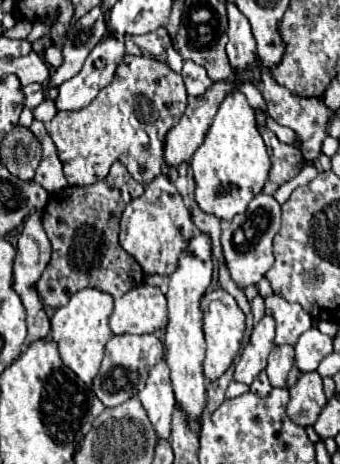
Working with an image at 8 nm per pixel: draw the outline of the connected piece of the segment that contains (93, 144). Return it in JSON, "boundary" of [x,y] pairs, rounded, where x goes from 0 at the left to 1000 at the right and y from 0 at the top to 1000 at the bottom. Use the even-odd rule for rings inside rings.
{"boundary":[[[368,119],[332,175],[291,196],[274,222],[226,244],[168,244],[138,265],[138,287],[168,317],[203,399],[274,399],[309,386],[338,347],[356,347],[397,390],[444,394],[479,369],[479,304],[462,291],[468,282],[450,278],[474,252],[474,274],[491,287],[526,265],[544,231],[550,196],[526,157],[503,153],[479,131]]]}

